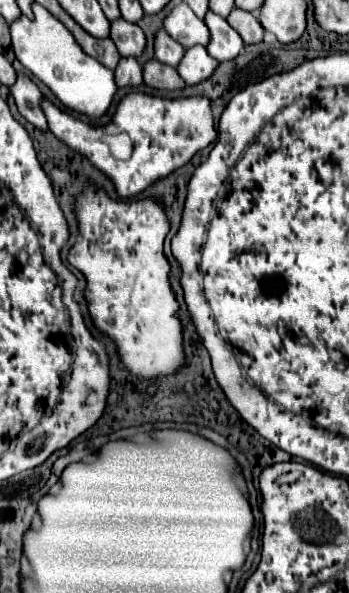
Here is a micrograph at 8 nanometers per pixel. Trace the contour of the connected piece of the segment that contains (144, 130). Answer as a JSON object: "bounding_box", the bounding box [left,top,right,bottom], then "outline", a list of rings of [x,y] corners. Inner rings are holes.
{"bounding_box":[40,92,216,198],"outline":[[[130,92],[120,100],[114,116],[106,126],[94,126],[78,118],[72,118],[68,112],[54,106],[48,98],[42,98],[40,106],[52,134],[56,134],[62,142],[66,142],[76,152],[84,154],[96,168],[100,168],[114,182],[116,192],[122,198],[140,194],[152,182],[184,166],[198,150],[206,148],[216,140],[214,116],[206,96],[188,96],[188,98],[170,100],[170,98],[160,98],[144,92]],[[114,128],[120,128],[122,132],[126,132],[134,142],[134,152],[128,160],[116,160],[110,154],[108,144],[100,140],[104,134],[114,134]]]}

